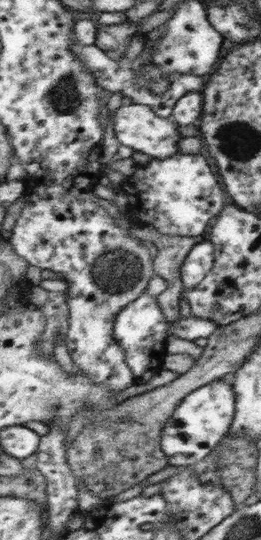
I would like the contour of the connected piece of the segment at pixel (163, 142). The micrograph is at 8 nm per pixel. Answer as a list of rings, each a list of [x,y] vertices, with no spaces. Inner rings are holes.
[[[143,104],[121,105],[112,118],[113,129],[121,145],[129,146],[137,152],[148,154],[152,158],[169,158],[175,153],[179,153],[179,140],[183,134],[179,133],[179,126],[175,122],[169,121],[169,118],[157,116],[152,107]]]

